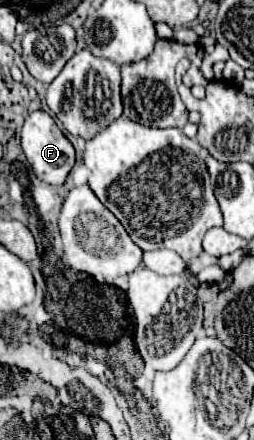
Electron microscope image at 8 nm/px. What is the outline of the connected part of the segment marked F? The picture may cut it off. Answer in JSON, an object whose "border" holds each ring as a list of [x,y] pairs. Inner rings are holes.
{"border":[[[34,111],[28,115],[24,129],[22,129],[22,149],[36,177],[50,185],[62,185],[76,159],[72,143],[66,139],[66,135],[60,131],[56,121],[46,111]]]}

